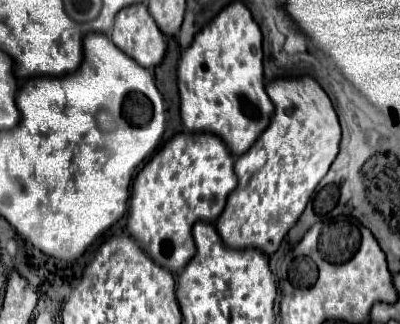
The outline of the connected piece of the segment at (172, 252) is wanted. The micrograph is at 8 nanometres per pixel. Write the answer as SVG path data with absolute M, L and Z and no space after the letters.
M177 133L169 139L137 173L131 191L127 229L133 239L141 245L145 253L151 255L155 263L167 267L171 273L179 273L189 259L195 255L195 243L191 239L191 227L195 221L213 223L225 207L227 195L237 187L237 177L233 173L233 155L225 147L223 139L211 133Z

